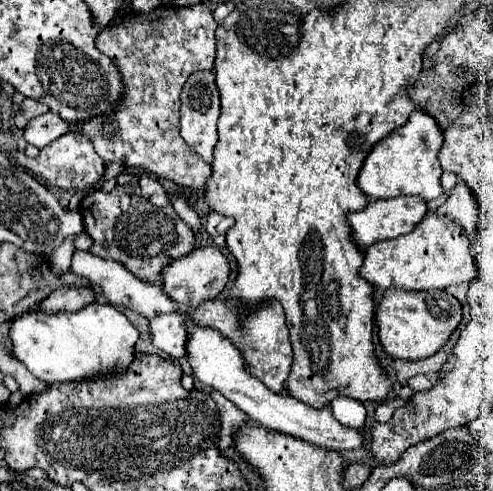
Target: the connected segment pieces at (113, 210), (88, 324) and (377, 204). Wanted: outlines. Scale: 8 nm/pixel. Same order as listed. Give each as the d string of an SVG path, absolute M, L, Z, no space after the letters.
M125 183L125 185L117 185L113 191L91 191L81 199L79 205L79 213L83 217L83 227L85 231L93 237L93 247L91 253L103 259L113 259L121 265L127 267L127 271L131 271L137 279L153 283L161 269L171 263L173 259L179 259L183 255L187 255L193 247L195 247L195 235L189 231L189 227L185 227L185 223L179 219L179 215L169 207L155 207L151 205L143 195L137 183Z
M91 303L75 313L23 313L13 319L9 337L13 341L15 359L19 359L39 381L65 383L105 375L107 371L125 371L127 363L131 363L133 345L139 333L117 307Z
M399 195L393 199L377 199L371 201L367 205L367 209L363 211L355 211L349 213L349 225L353 227L353 237L355 243L359 243L361 249L381 241L381 239L391 239L391 237L399 237L399 235L407 235L409 231L413 231L421 219L427 215L427 203L421 197L409 197L409 195Z

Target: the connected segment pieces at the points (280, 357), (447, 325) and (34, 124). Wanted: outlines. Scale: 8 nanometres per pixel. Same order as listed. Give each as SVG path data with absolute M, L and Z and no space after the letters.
M211 299L211 301L201 303L201 307L197 307L191 313L191 317L197 323L217 327L223 335L227 335L231 339L231 343L235 347L239 347L239 351L245 355L245 363L247 363L251 375L261 379L271 391L283 393L283 379L289 375L289 367L293 361L293 351L289 345L289 329L285 323L283 309L279 307L277 301L271 301L271 303L263 303L255 309L249 309L247 315L241 319L231 309L235 309L235 307L229 301Z
M387 289L377 305L379 341L385 351L397 359L425 359L435 355L461 323L461 303L443 289L409 293L403 289Z
M49 111L45 115L39 115L29 123L29 127L25 127L25 141L43 149L57 137L65 135L67 131L69 131L69 123Z

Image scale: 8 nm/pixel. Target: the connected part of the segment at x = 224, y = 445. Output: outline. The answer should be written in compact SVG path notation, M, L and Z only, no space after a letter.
M211 391L209 395L213 397L213 401L219 409L219 419L221 419L217 449L225 451L233 445L233 431L237 431L237 427L241 427L245 423L245 413L241 409L237 409L229 399L225 399L219 391Z

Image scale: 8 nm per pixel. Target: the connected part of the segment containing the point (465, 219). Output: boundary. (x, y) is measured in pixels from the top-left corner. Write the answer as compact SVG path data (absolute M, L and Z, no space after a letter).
M457 183L449 199L437 209L437 215L447 215L449 219L455 219L465 229L467 237L473 237L473 231L477 231L477 201L473 199L473 193L465 187L465 183Z

